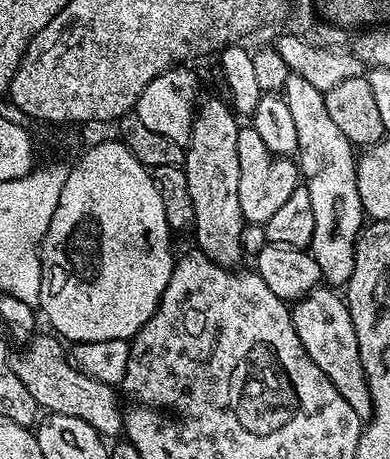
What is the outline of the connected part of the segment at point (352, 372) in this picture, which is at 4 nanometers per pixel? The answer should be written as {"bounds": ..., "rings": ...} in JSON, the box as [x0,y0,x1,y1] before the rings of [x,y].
{"bounds":[290,286,372,422],"rings":[[[317,286],[311,288],[301,300],[295,301],[290,308],[294,330],[298,330],[298,338],[318,370],[334,382],[338,394],[350,402],[360,421],[366,422],[372,417],[372,403],[366,386],[366,374],[362,370],[362,358],[358,354],[358,337],[354,335],[354,322],[345,297],[336,292],[339,291],[332,286]]]}

